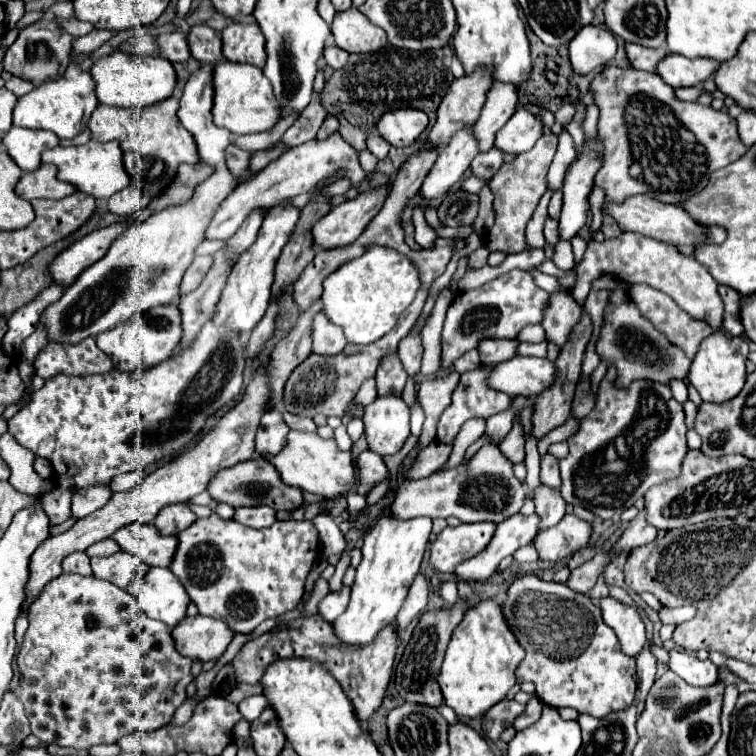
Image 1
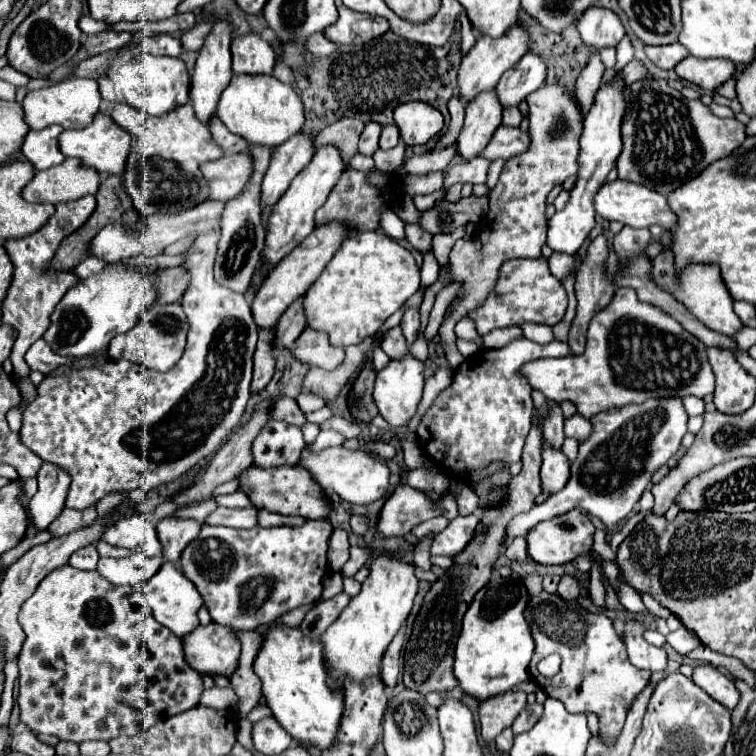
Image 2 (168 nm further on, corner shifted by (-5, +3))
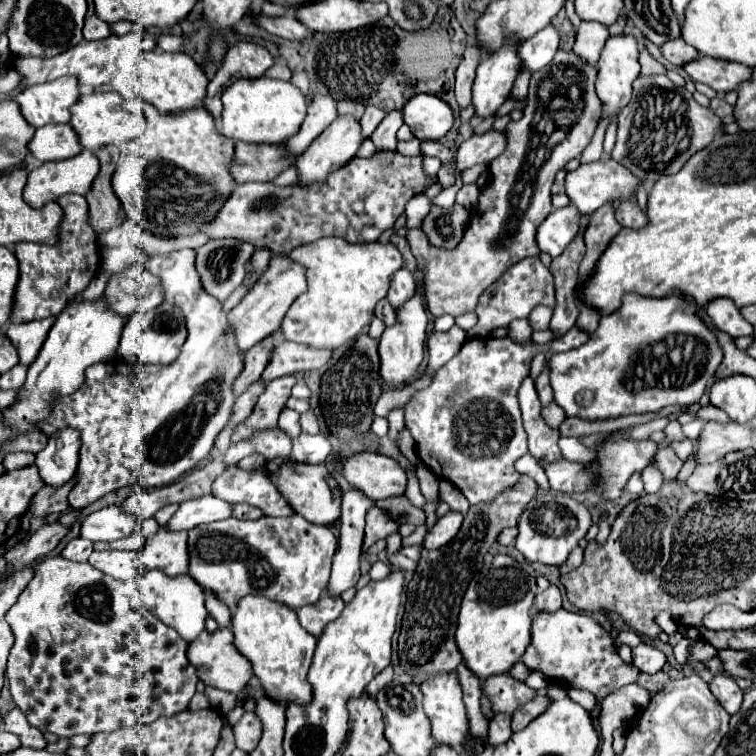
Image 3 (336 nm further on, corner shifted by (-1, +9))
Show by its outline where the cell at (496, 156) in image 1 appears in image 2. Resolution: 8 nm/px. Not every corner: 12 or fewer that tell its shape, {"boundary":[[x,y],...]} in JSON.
{"boundary":[[485,157],[451,167],[445,187],[485,183],[491,163]]}

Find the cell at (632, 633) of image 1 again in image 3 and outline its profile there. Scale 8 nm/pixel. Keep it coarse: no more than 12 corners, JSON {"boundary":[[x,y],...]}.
{"boundary":[[647,643],[633,649],[633,665],[647,675],[663,669],[665,655]]}

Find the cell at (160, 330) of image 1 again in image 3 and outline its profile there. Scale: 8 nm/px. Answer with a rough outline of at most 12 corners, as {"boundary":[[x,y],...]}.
{"boundary":[[161,303],[125,321],[119,357],[169,365],[187,327],[181,309]]}

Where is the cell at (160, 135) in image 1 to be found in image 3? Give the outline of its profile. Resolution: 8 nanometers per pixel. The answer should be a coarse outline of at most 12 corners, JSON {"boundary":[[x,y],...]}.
{"boundary":[[151,103],[113,191],[127,221],[195,235],[235,187],[205,107]]}

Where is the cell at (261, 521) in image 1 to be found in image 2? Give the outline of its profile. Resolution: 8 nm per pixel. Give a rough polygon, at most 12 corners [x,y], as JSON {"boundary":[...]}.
{"boundary":[[217,507],[205,523],[259,527],[255,507]]}

